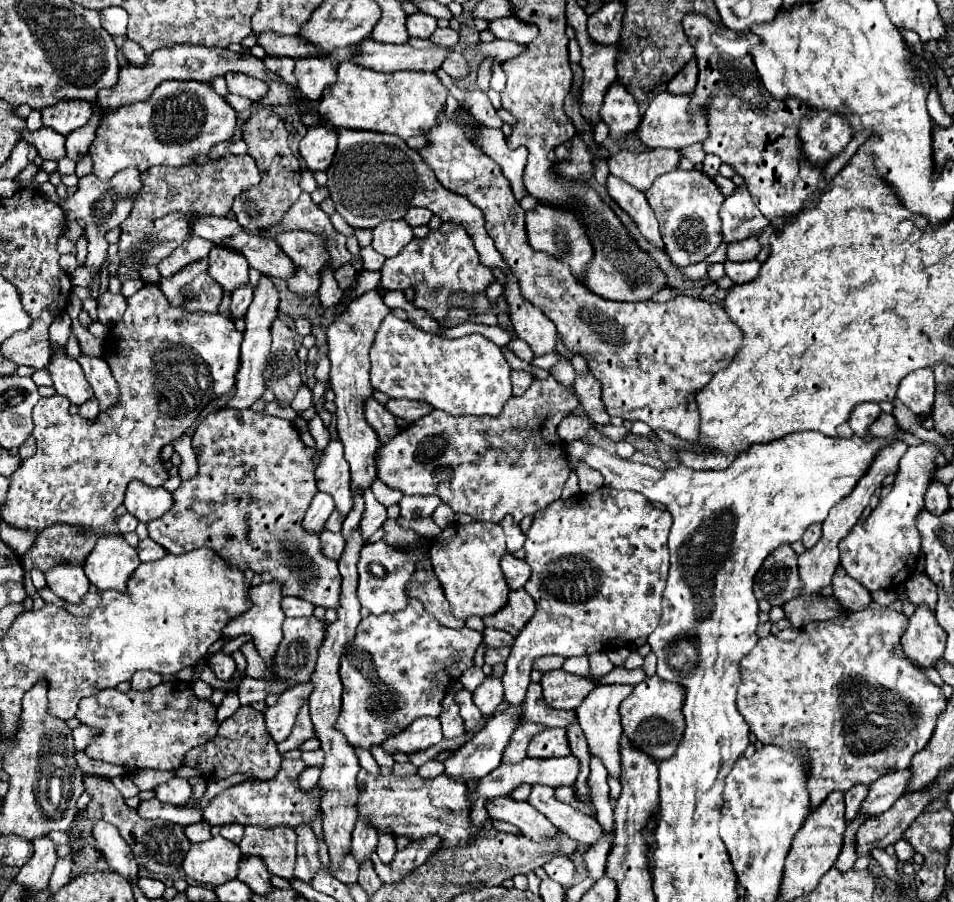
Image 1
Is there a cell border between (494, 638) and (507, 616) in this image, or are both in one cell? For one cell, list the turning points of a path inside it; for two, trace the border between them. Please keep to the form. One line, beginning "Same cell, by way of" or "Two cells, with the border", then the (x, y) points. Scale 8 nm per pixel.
Two cells, with the border (485, 628), (502, 630), (508, 632), (510, 635), (513, 635), (515, 638)

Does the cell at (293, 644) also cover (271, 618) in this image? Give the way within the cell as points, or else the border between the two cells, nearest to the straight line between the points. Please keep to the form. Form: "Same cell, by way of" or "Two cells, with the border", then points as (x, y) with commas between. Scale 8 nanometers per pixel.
Two cells, with the border (285, 618), (283, 641), (280, 643), (279, 648), (277, 648), (275, 656), (276, 669), (277, 674), (280, 674), (281, 678), (288, 678), (297, 683)

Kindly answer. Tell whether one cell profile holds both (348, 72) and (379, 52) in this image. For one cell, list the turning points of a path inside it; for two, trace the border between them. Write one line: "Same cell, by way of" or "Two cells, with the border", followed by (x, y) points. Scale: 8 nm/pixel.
Two cells, with the border (350, 59), (352, 63), (357, 63), (369, 70), (384, 72), (385, 74), (392, 74), (403, 70), (435, 72)

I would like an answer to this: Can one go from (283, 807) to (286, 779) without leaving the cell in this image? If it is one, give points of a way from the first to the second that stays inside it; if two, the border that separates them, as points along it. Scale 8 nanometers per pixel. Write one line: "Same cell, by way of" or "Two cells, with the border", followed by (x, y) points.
Same cell, by way of (274, 800)

